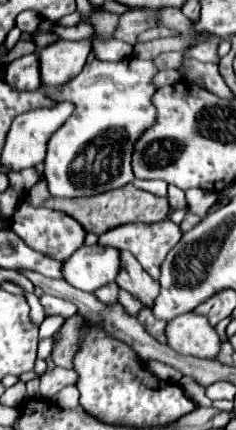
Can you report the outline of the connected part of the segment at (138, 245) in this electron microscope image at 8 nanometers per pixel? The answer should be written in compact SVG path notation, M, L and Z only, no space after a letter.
M154 222L154 224L122 224L98 236L100 246L110 246L118 250L130 250L142 268L160 280L160 266L174 244L180 240L182 232L174 222Z

